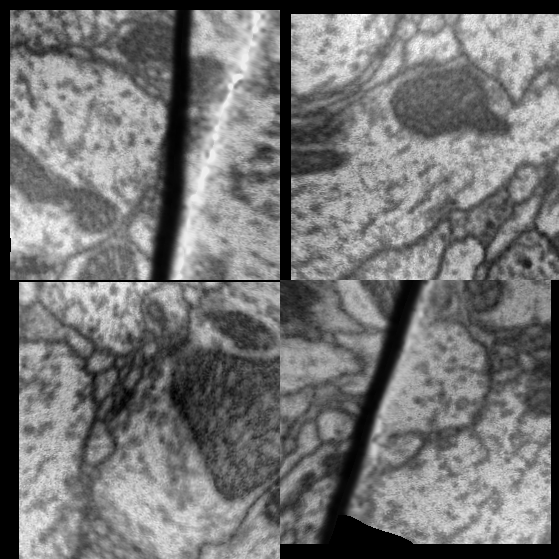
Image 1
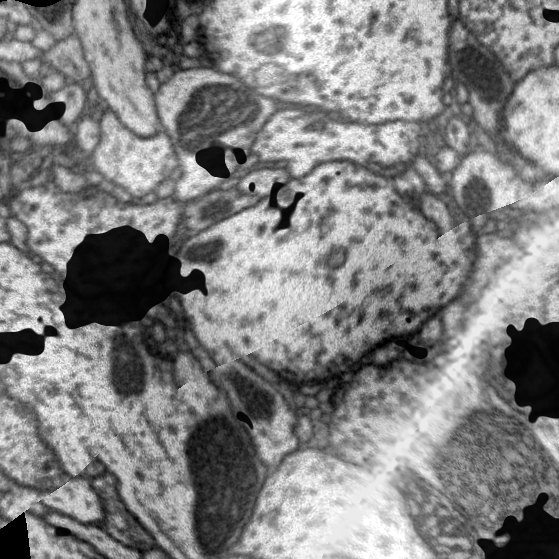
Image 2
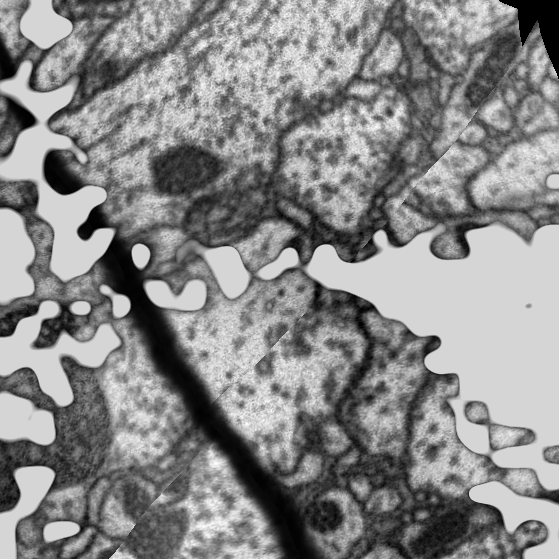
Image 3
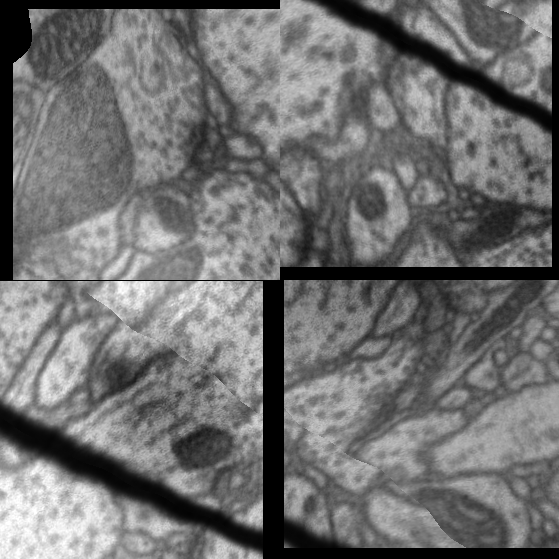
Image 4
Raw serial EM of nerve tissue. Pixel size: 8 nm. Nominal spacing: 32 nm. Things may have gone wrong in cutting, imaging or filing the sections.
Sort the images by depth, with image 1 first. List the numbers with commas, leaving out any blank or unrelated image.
1, 2, 3, 4

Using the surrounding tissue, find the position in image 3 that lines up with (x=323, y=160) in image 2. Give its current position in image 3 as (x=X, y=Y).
(x=377, y=345)

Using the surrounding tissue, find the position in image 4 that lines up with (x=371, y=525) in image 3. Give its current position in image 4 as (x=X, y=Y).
(x=417, y=217)

